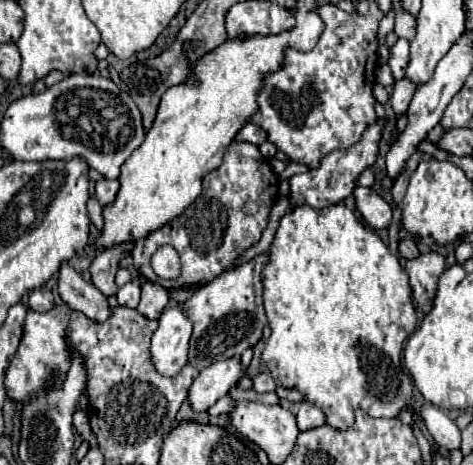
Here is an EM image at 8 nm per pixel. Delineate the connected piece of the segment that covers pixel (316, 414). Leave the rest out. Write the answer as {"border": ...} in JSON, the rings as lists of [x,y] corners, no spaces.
{"border":[[[301,402],[301,408],[297,412],[297,426],[299,426],[299,430],[311,430],[311,428],[323,426],[325,422],[327,420],[325,420],[325,414],[323,414],[321,408],[317,408],[311,402]]]}

